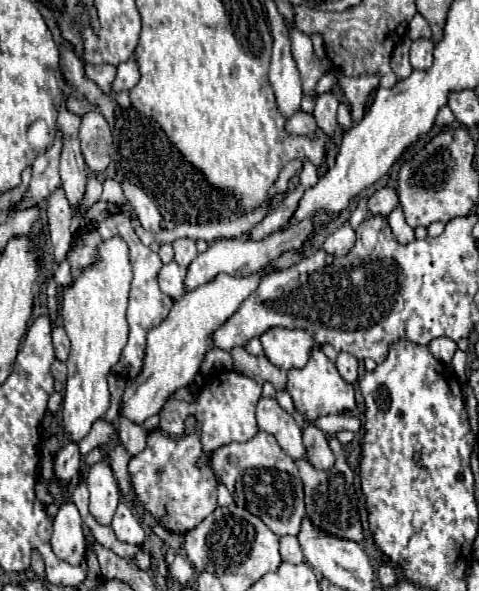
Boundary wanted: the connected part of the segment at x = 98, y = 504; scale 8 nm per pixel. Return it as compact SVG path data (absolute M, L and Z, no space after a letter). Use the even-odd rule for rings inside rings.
M102 461L94 463L88 471L86 485L90 491L90 513L100 525L110 525L120 501L118 483L114 479L110 465Z

